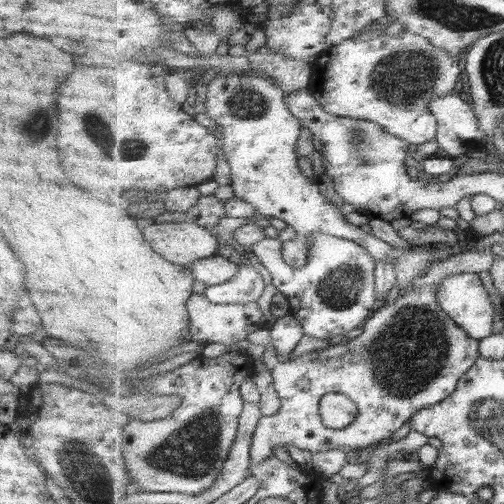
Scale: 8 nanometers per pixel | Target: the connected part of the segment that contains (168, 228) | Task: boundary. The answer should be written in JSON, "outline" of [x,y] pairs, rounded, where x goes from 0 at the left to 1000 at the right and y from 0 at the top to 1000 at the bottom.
{"outline":[[[379,435],[373,440],[284,442],[284,464],[304,492],[335,520],[375,530],[391,516],[427,508],[438,476],[421,456]]]}

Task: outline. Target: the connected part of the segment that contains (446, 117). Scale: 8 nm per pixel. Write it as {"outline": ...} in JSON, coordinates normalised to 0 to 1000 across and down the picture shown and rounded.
{"outline":[[[887,187],[871,190],[851,202],[855,224],[867,232],[869,266],[867,282],[875,298],[899,313],[931,310],[933,315],[970,317],[974,310],[998,317],[998,300],[986,294],[978,272],[966,274],[966,264],[950,252],[950,232],[929,192],[917,187]]]}

